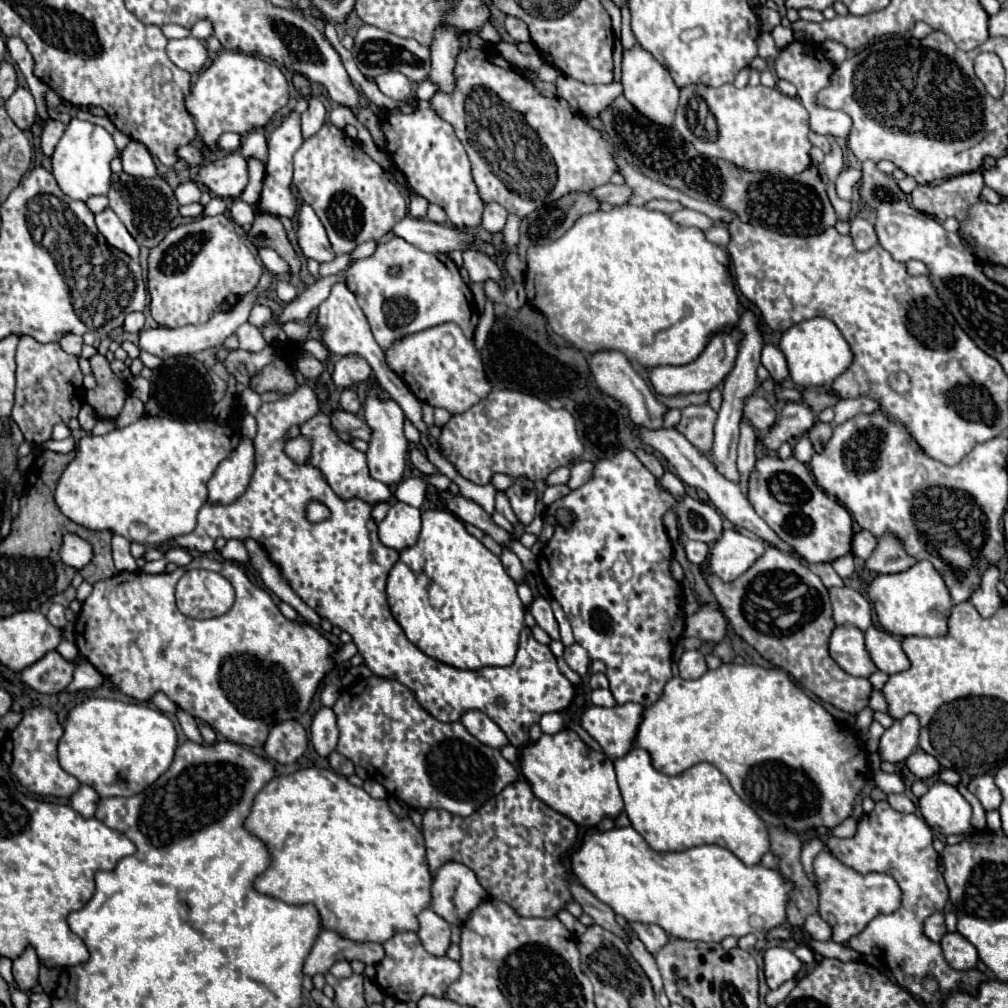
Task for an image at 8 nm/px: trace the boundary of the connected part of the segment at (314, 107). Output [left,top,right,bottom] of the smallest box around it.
[302,97,326,137]

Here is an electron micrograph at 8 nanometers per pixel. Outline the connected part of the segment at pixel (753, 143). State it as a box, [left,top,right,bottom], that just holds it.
[674,85,810,175]

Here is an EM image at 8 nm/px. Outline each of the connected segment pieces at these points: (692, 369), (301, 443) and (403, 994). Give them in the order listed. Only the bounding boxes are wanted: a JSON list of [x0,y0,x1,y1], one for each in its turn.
[[648,329,738,395],[286,435,312,463],[376,931,460,1001]]

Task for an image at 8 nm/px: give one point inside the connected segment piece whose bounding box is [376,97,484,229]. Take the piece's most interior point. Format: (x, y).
(421, 144)

